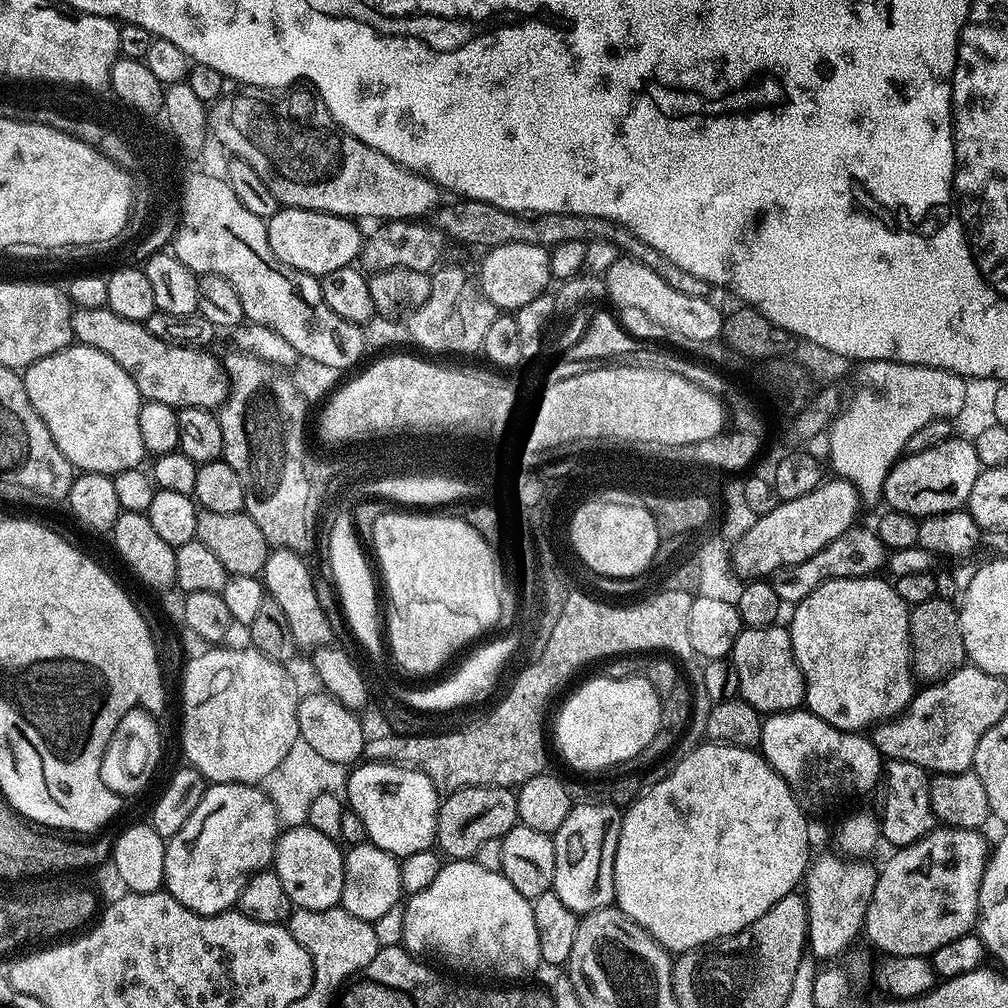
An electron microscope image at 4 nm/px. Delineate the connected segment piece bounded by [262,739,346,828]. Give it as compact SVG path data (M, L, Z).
M298 739L296 744L287 751L286 758L282 759L282 762L279 762L278 766L275 766L269 776L263 780L262 787L274 802L281 825L297 828L300 824L307 824L310 802L314 802L318 794L339 793L345 787L345 776L345 769L341 765L330 762L330 758L322 758L318 750L311 748L310 742Z

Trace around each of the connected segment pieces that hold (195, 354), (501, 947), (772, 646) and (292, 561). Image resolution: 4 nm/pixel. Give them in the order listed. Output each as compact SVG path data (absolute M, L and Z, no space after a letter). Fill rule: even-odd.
M76 308L71 313L72 338L77 344L85 344L88 348L102 350L130 378L134 378L134 386L138 386L141 397L144 400L153 400L154 402L166 402L166 406L174 409L182 408L206 408L209 410L219 409L228 393L228 379L224 374L221 363L211 356L211 351L202 348L183 348L174 346L169 348L166 342L158 342L148 330L144 328L143 323L138 320L127 320L118 314L114 314L109 308L99 308L98 310L86 310L85 308Z
M449 859L438 870L438 878L426 890L411 893L403 905L403 947L417 958L433 956L456 972L473 972L476 976L493 976L496 982L520 982L542 961L538 950L538 926L534 926L532 901L528 900L504 876L503 872L485 870L475 859Z
M779 623L765 628L741 627L730 659L738 674L739 699L762 714L794 712L804 704L804 675L794 658L792 633Z
M273 547L266 558L266 566L262 579L267 595L278 606L282 606L282 614L286 614L286 622L290 626L290 634L294 634L294 642L301 648L315 650L321 646L331 645L332 620L316 593L316 584L312 581L312 572L308 569L305 557L288 548Z

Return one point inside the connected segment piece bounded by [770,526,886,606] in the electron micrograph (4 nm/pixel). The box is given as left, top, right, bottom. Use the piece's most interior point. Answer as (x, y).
(857, 552)

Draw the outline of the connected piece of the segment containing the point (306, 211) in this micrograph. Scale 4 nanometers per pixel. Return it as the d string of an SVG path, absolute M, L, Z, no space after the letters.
M281 207L267 217L270 250L286 266L314 277L330 274L330 270L347 268L361 255L362 235L355 219L335 216L329 212L315 212L313 208Z

